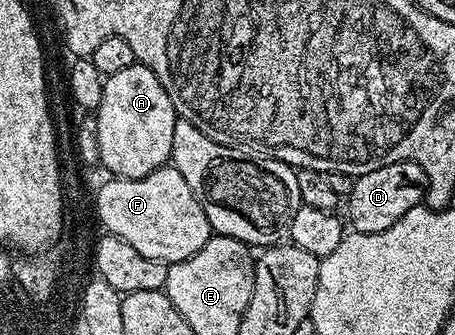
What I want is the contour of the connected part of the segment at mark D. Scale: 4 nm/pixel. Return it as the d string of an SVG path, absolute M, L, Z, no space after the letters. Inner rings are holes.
M395 162L374 168L374 172L366 172L355 179L353 190L346 197L347 221L350 226L352 221L351 229L358 234L386 232L386 228L390 228L390 224L398 224L410 208L425 201L427 188L426 172L422 172L422 168L413 162Z

